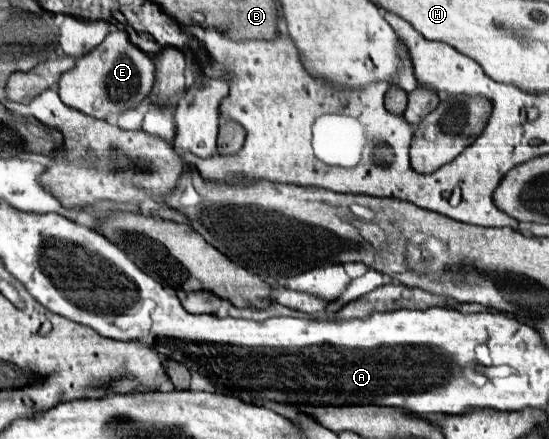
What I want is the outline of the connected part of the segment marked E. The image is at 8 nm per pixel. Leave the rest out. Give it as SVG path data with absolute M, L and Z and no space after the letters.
M111 30L109 36L91 52L81 56L75 66L65 72L59 80L59 96L61 100L81 110L93 118L109 118L111 114L121 114L129 108L135 108L141 100L151 94L155 82L155 64L153 56L139 50L131 44L129 34L125 30Z

